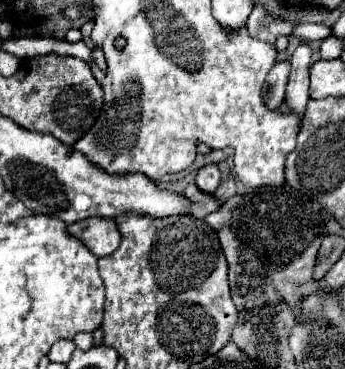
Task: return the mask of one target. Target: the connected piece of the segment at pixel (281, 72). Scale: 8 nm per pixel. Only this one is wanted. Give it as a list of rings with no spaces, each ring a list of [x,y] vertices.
[[[290,62],[274,64],[274,68],[268,72],[264,88],[262,88],[262,96],[270,110],[276,110],[282,106],[284,90],[288,84],[288,74],[290,74]]]

